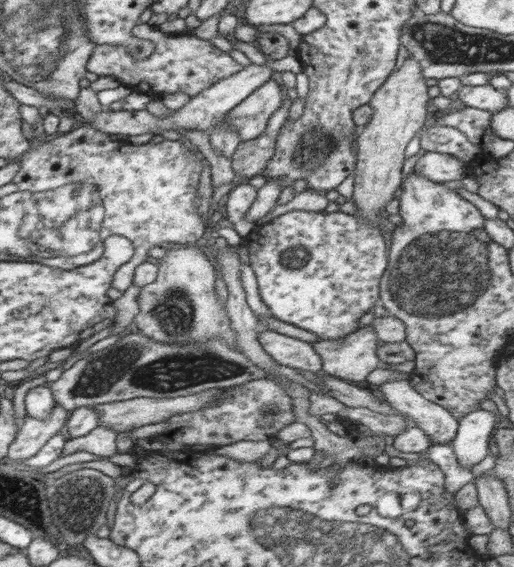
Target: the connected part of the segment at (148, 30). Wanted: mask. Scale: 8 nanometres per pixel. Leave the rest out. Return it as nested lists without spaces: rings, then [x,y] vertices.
[[[147,23],[135,27],[133,34],[143,41],[149,41],[153,45],[154,54],[145,60],[138,60],[125,45],[97,45],[87,64],[89,76],[114,77],[132,92],[151,93],[156,97],[164,92],[167,94],[182,92],[193,98],[219,80],[235,75],[243,69],[243,66],[233,60],[229,54],[225,54],[212,43],[209,44],[207,40],[200,40],[193,35],[163,34],[158,28]]]

